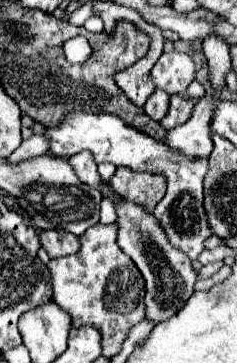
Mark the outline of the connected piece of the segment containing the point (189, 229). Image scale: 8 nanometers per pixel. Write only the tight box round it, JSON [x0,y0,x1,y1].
[43,113,211,261]

